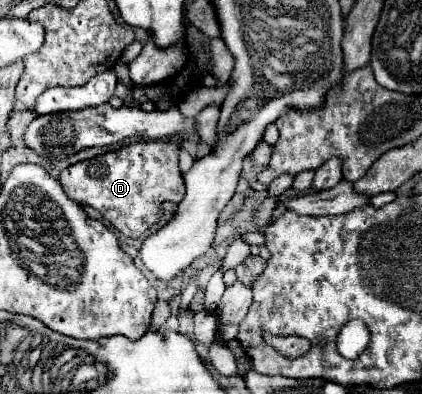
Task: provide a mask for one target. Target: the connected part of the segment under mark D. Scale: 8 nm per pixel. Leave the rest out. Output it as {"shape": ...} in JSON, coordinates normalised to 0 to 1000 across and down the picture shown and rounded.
{"shape":[[[400,355],[320,360],[291,371],[287,381],[254,386],[154,426],[140,447],[140,462],[168,508],[225,528],[291,599],[329,604],[344,584],[377,563],[386,548],[382,518],[391,508],[424,518],[438,497],[419,391],[424,371]]]}

